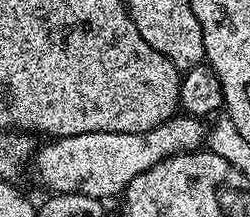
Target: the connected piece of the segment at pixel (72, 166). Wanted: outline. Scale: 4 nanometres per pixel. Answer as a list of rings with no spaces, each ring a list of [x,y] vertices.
[[[178,113],[172,115],[167,121],[163,121],[163,125],[155,125],[155,129],[145,132],[145,134],[140,135],[139,133],[79,133],[78,135],[72,135],[66,139],[54,138],[49,144],[45,152],[41,155],[41,183],[46,187],[46,192],[56,193],[58,195],[66,195],[72,191],[79,191],[81,194],[87,197],[95,197],[102,201],[109,201],[112,195],[120,196],[124,192],[125,187],[131,181],[135,181],[135,177],[139,177],[139,173],[143,173],[147,169],[151,169],[151,165],[159,165],[159,161],[164,159],[170,159],[172,155],[185,155],[188,151],[196,151],[206,142],[207,139],[207,127],[202,120],[197,119],[193,115],[187,115],[184,113]]]

